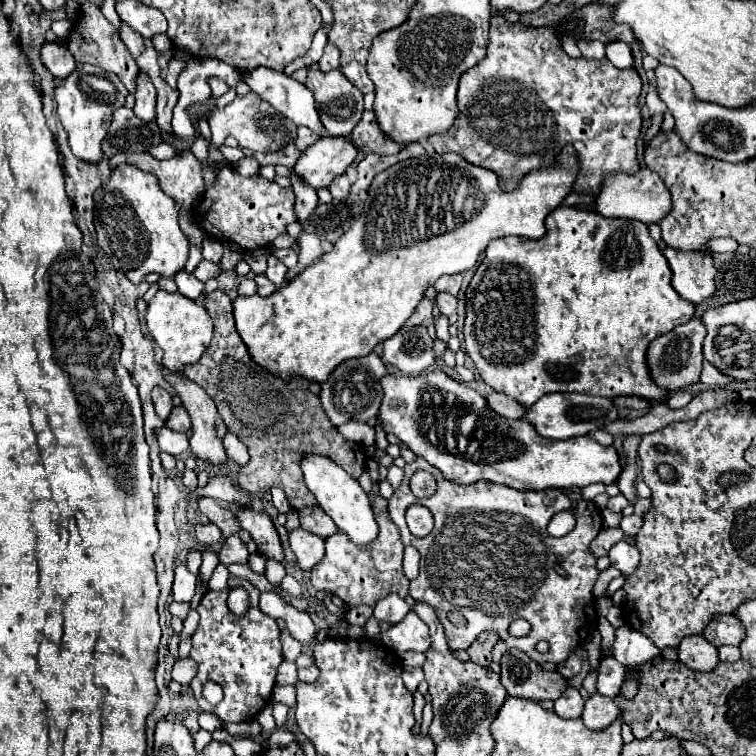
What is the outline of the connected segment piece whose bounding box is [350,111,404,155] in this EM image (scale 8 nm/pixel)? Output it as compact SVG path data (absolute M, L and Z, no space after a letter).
M374 111L362 113L362 119L354 127L350 137L358 149L366 147L370 153L378 153L378 155L396 155L404 147L404 143L398 143L394 139L386 139L386 135L382 133L382 129L376 123Z

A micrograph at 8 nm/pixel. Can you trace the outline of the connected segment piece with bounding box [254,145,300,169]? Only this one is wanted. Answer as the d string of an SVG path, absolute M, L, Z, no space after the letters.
M290 145L286 149L276 151L276 153L254 153L254 157L258 159L260 165L274 165L274 167L276 165L286 165L288 169L292 169L294 163L298 161L300 153L298 153L298 149L294 145Z

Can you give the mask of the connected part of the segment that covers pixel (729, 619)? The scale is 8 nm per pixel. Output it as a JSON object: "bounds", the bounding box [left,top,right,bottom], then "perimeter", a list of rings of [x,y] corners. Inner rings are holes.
{"bounds":[704,613,744,645],"perimeter":[[[734,613],[714,615],[714,619],[704,629],[704,637],[712,645],[738,645],[744,639],[744,625]]]}

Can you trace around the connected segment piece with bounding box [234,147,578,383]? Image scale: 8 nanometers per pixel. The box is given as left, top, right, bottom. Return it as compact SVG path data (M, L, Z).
M568 147L554 167L526 175L514 191L502 191L494 171L472 165L458 153L436 153L388 167L374 177L360 219L334 243L330 253L322 255L314 265L276 289L270 297L238 295L234 299L234 319L242 341L258 365L282 379L302 375L318 383L326 381L338 363L364 357L378 343L390 339L410 319L424 291L434 285L436 279L472 269L492 239L508 235L540 239L546 233L546 215L554 211L572 189L576 163L576 151Z

